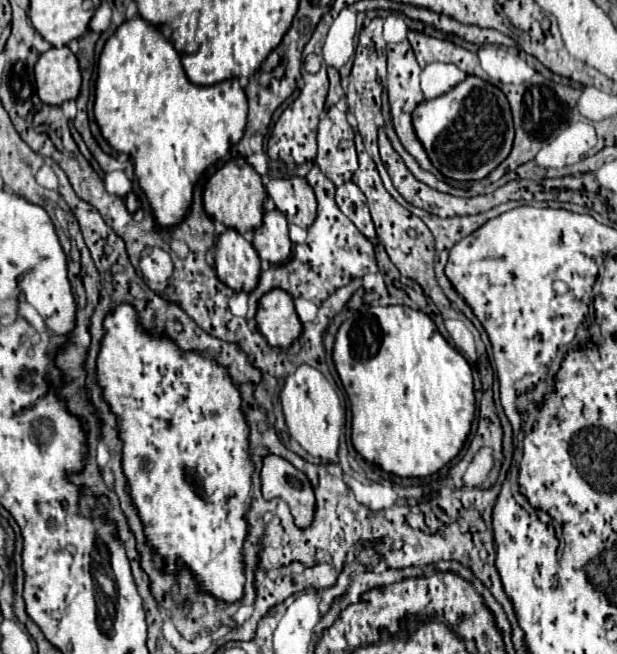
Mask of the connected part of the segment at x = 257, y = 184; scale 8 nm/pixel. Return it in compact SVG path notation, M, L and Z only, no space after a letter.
M237 157L237 161L231 159L223 167L219 167L203 187L205 213L211 215L215 221L233 227L239 233L251 231L261 225L263 199L265 199L265 187L261 183L261 175L243 157Z

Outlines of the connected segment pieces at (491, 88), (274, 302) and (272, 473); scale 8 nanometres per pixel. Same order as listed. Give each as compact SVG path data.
M467 75L453 91L417 105L413 127L433 167L455 181L485 179L509 157L513 145L513 121L507 97L501 89L475 75Z
M271 289L259 299L257 327L271 347L289 347L301 335L301 321L287 291Z
M269 455L265 457L261 469L261 485L263 485L263 497L267 501L279 497L289 505L295 525L299 529L311 527L317 503L313 485L303 471L299 471L281 457Z

